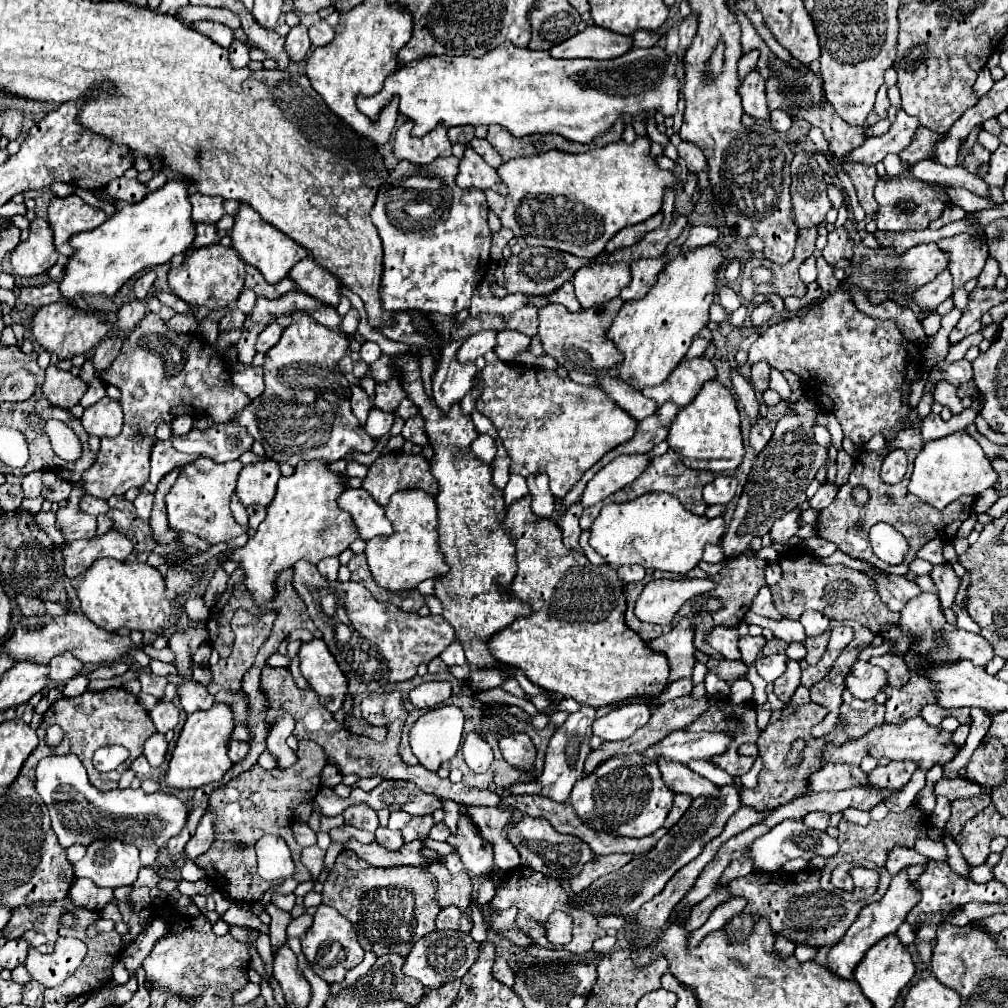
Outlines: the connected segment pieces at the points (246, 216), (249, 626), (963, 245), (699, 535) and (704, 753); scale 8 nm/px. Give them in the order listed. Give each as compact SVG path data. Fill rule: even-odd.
M240 202L238 212L234 214L234 226L232 226L232 248L240 254L240 258L246 264L252 264L262 272L266 282L274 284L288 276L290 268L308 256L308 250L296 244L292 238L288 238L284 232L274 228L270 222L266 222L252 206Z
M246 610L235 612L230 621L231 628L235 634L232 654L228 658L220 658L216 666L210 666L212 682L206 688L216 698L216 702L224 702L224 704L228 704L234 710L234 734L232 734L232 738L236 738L236 740L248 740L248 730L246 730L246 698L244 698L244 692L242 692L242 676L252 666L258 648L270 636L274 620L276 620L276 612L268 612L268 614L260 616L260 618L248 614Z
M982 232L976 234L956 234L950 238L940 238L936 244L940 250L950 254L950 272L952 272L952 282L954 288L962 288L968 280L978 278L982 272L982 266L988 258L988 248L986 246L976 246L974 240Z
M644 494L626 504L606 504L590 528L590 546L614 568L640 564L646 570L688 574L702 558L704 546L718 544L724 530L722 516L696 516L670 494Z
M670 732L668 736L664 736L662 740L658 740L656 744L648 746L646 750L642 750L640 754L646 758L666 758L672 762L680 762L680 764L688 764L690 760L698 760L698 758L712 758L716 754L726 752L726 746L730 744L730 736L726 732Z

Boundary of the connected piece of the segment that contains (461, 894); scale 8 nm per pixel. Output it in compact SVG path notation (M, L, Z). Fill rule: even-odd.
M430 864L428 872L436 878L436 900L440 908L458 906L462 912L468 910L472 898L470 874L462 870L460 874L450 874L444 864Z

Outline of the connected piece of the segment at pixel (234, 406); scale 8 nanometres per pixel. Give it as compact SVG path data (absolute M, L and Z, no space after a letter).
M146 314L142 322L128 334L124 340L124 346L110 368L106 368L100 374L102 382L110 382L120 388L122 398L120 404L124 406L124 432L116 438L104 438L98 458L94 466L84 474L82 486L88 494L96 498L108 500L110 496L124 496L130 488L142 486L148 480L150 472L150 448L154 446L154 432L162 422L172 422L180 414L200 414L206 412L214 422L226 422L236 412L240 412L244 406L250 404L250 398L242 394L232 382L230 372L226 372L226 366L216 350L210 348L208 342L198 338L196 334L178 334L170 332L164 324L164 320L156 314Z

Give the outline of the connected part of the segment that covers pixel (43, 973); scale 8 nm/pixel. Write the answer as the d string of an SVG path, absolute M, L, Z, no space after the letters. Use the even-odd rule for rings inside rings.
M60 938L56 942L52 954L40 954L36 948L28 950L26 956L26 970L28 974L44 986L58 986L68 976L76 972L86 956L86 944L76 938Z

